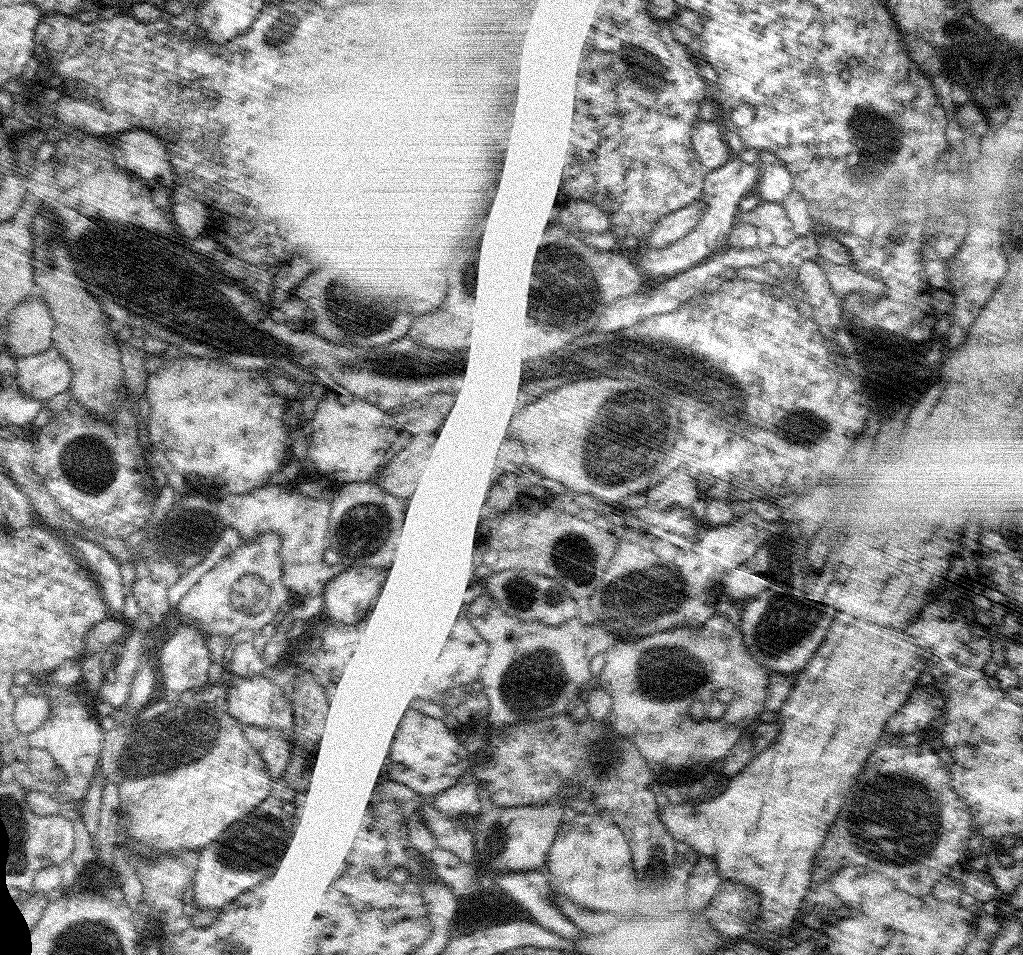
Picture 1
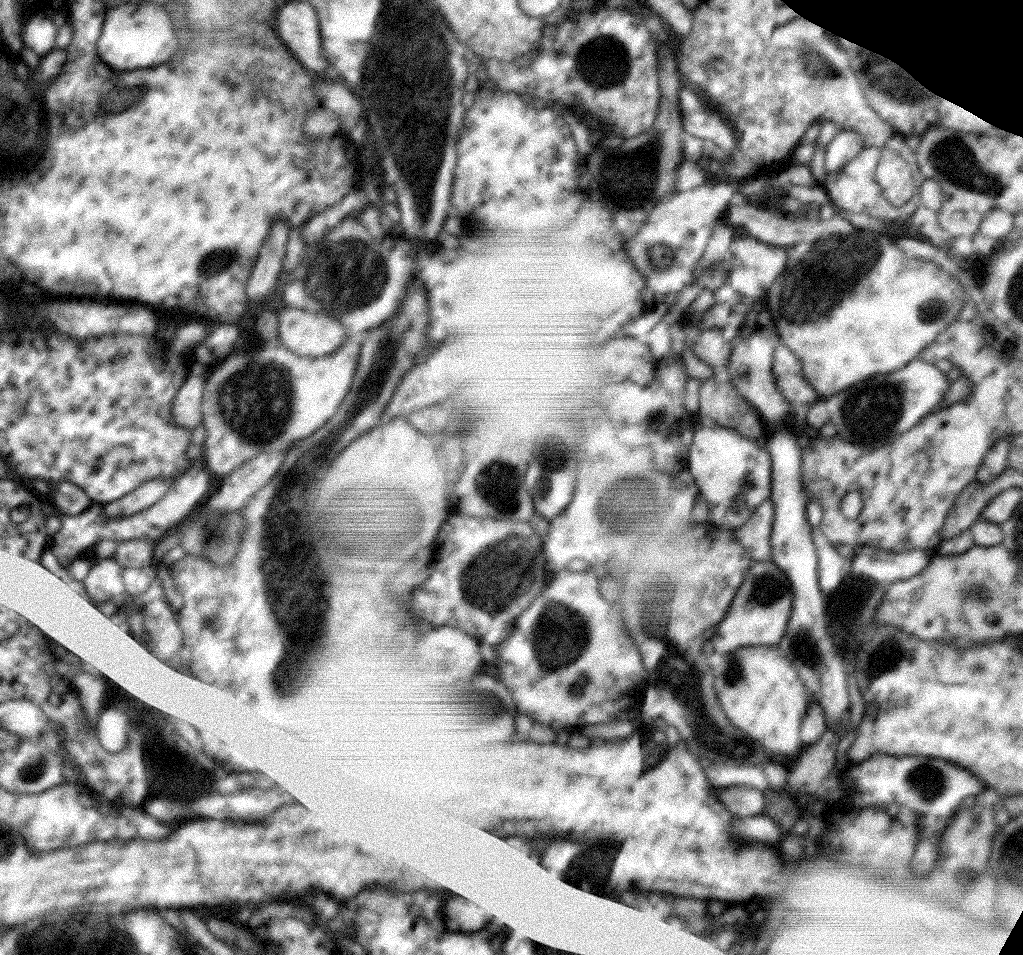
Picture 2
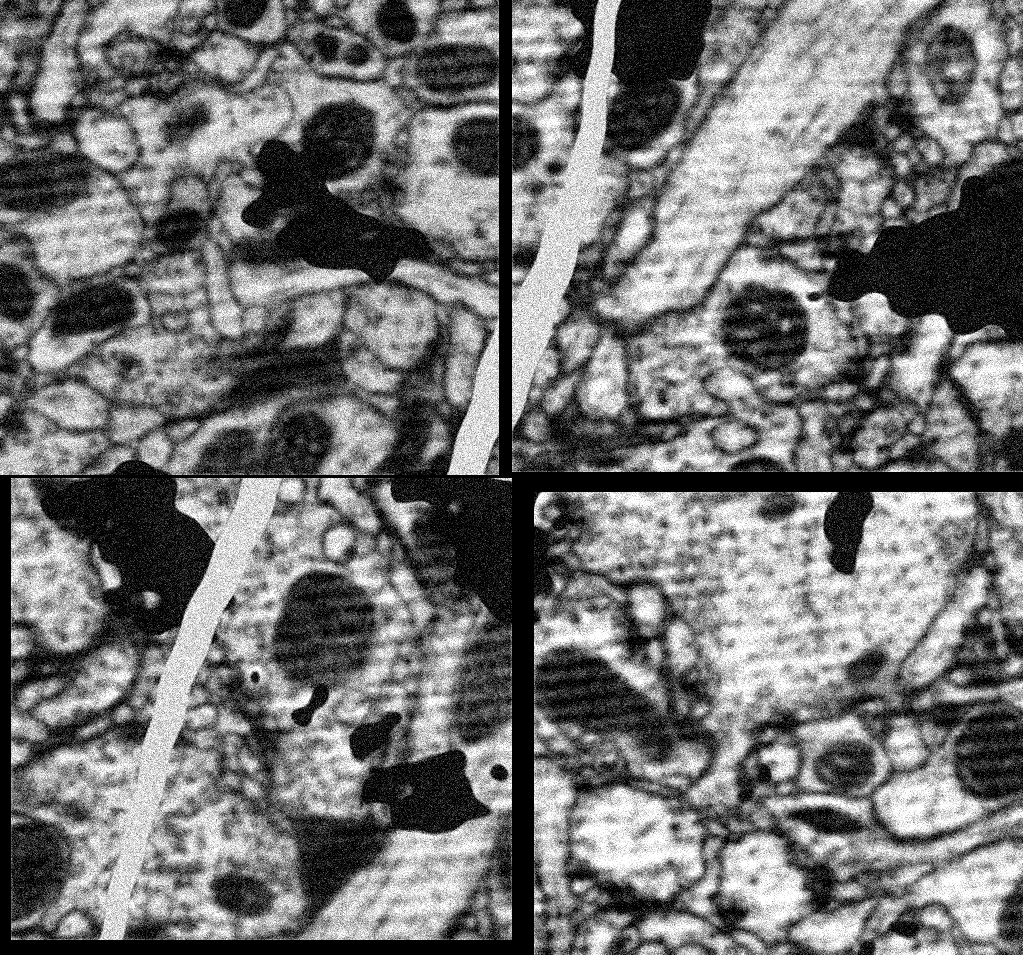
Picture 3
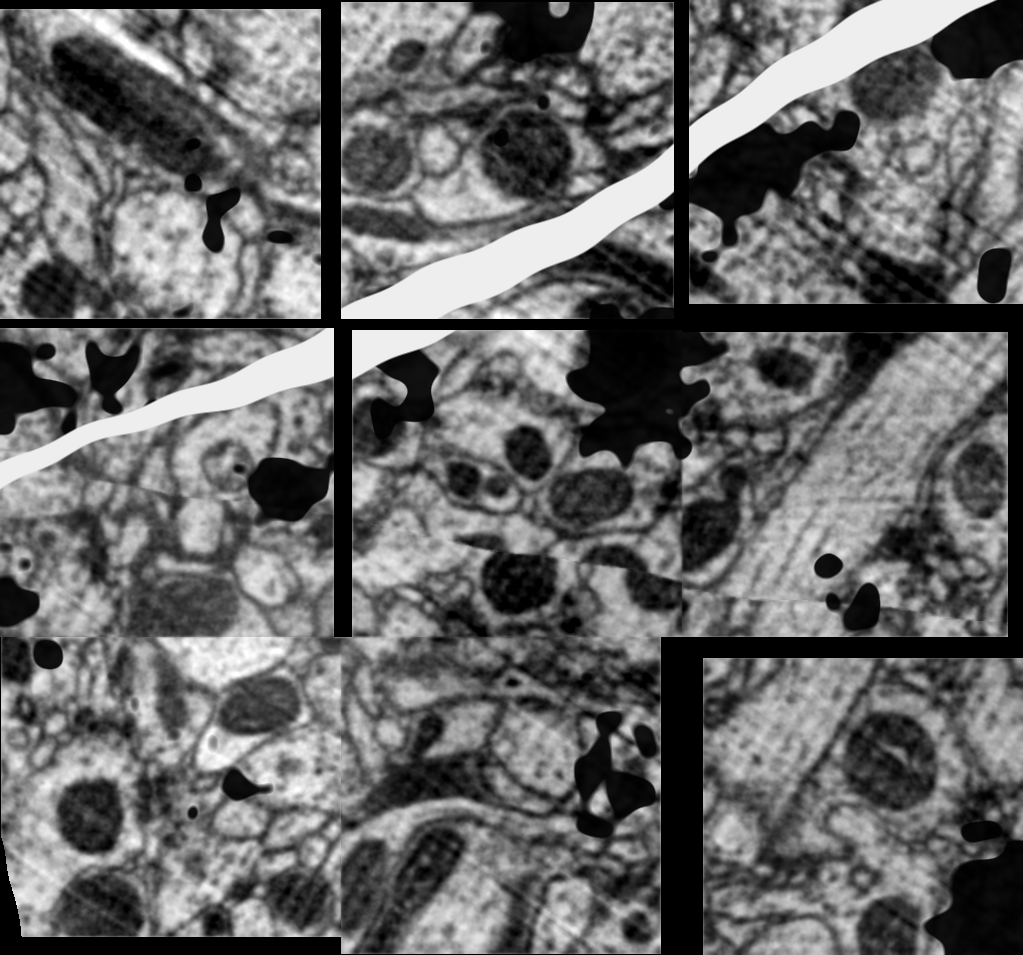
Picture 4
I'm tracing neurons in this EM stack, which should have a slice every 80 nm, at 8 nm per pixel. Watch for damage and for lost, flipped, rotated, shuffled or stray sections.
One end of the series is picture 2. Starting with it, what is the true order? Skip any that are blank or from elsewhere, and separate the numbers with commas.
2, 1, 4, 3

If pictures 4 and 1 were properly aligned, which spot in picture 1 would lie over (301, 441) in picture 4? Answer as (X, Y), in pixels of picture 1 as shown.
(312, 558)

